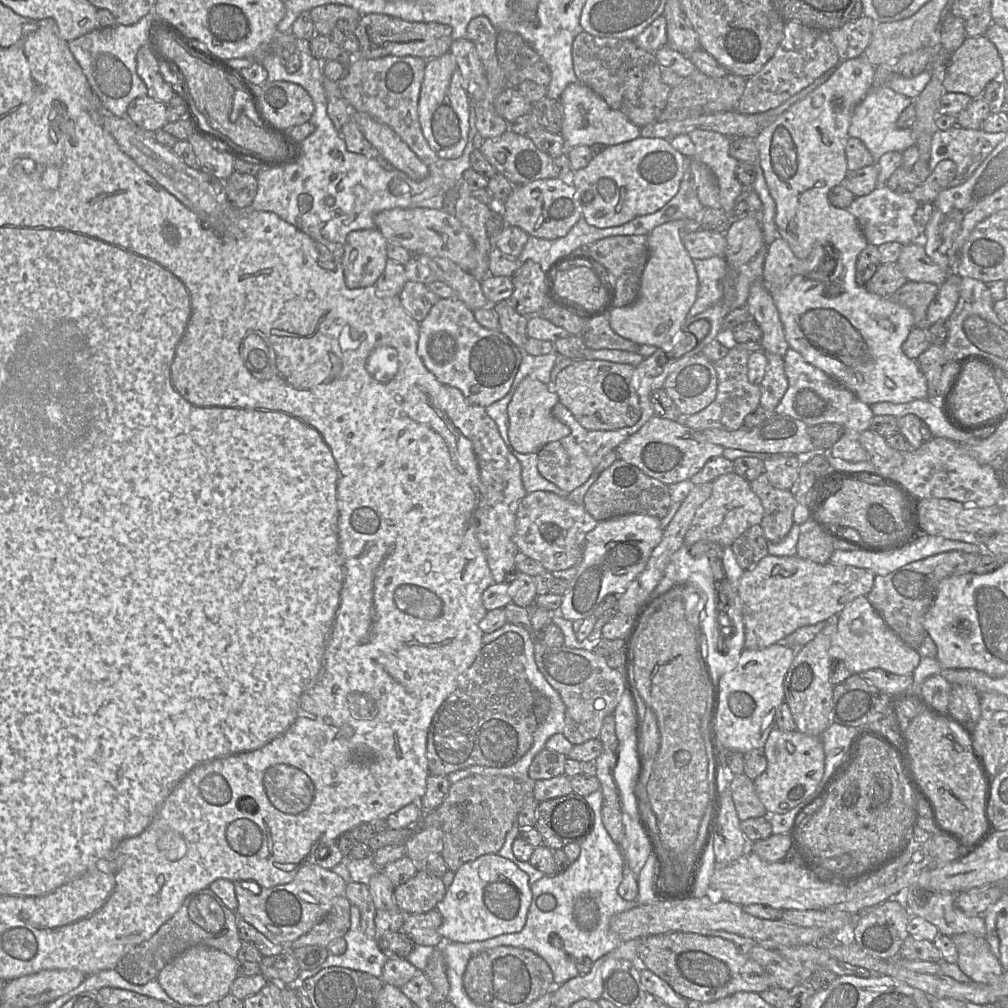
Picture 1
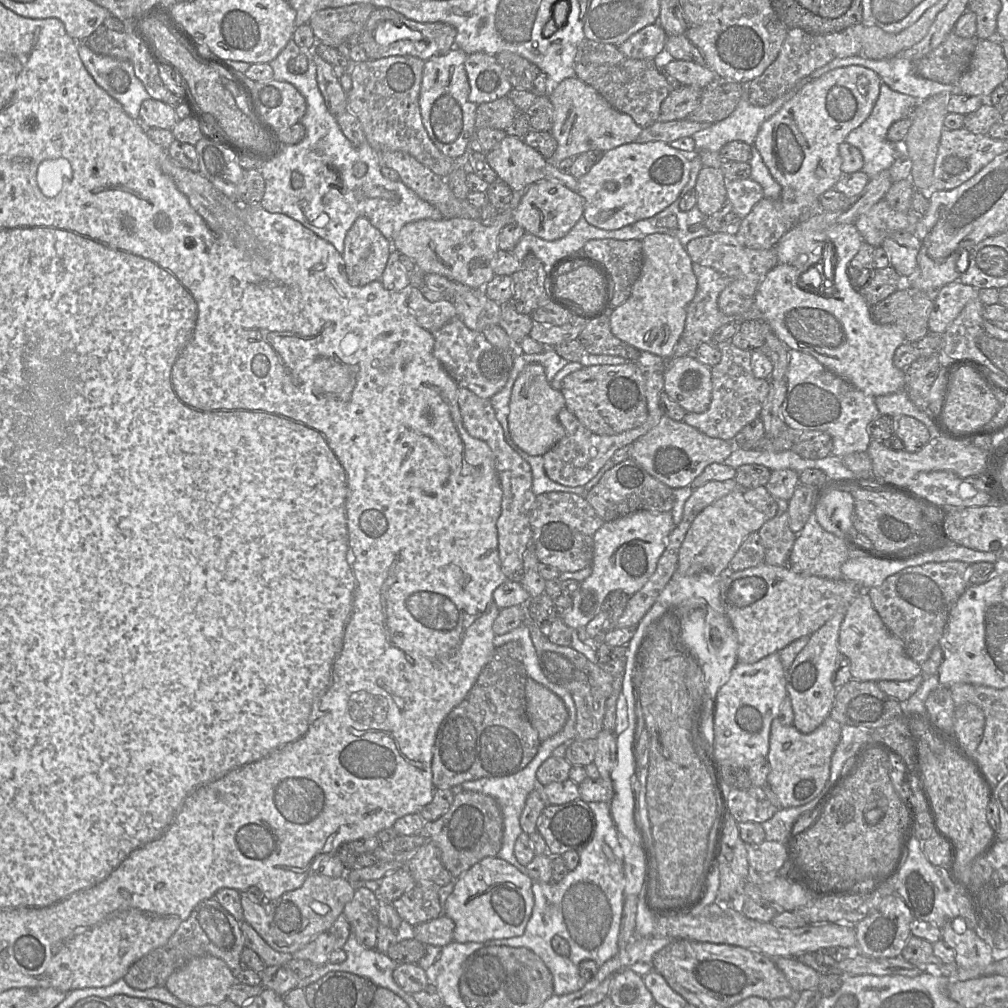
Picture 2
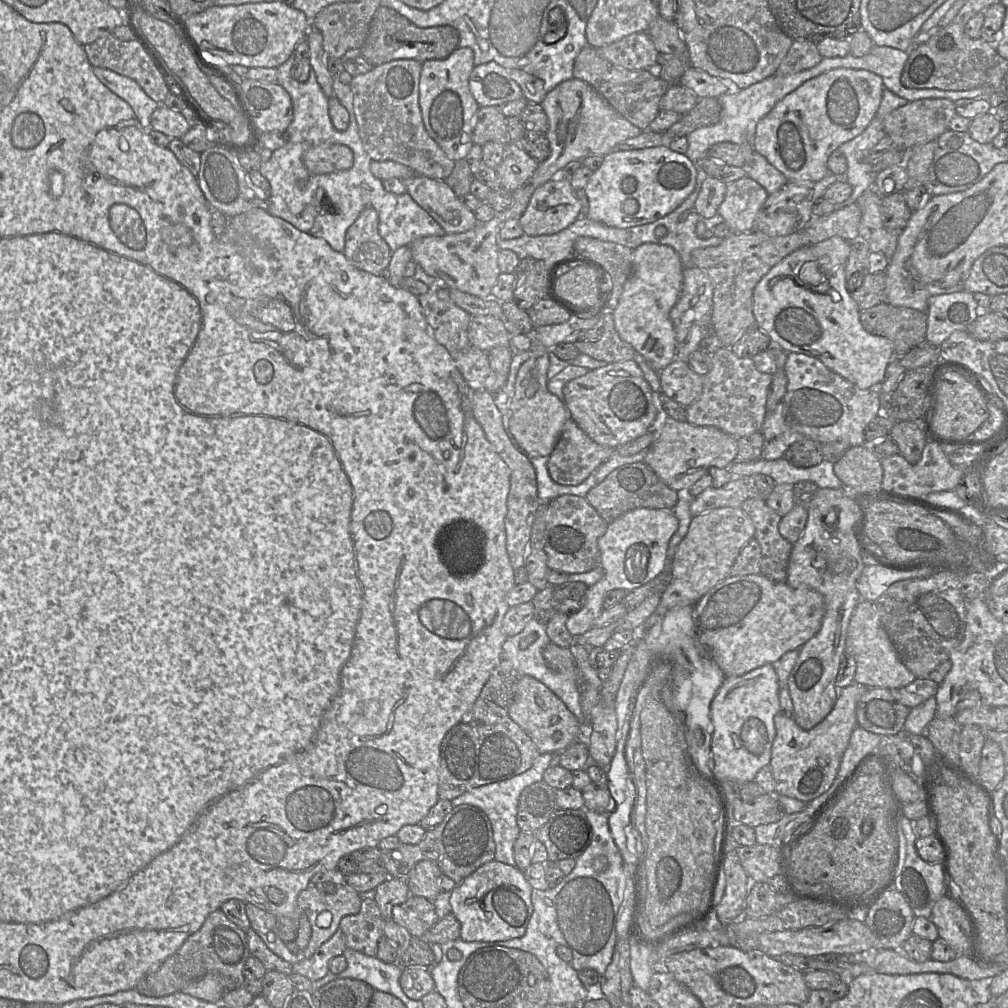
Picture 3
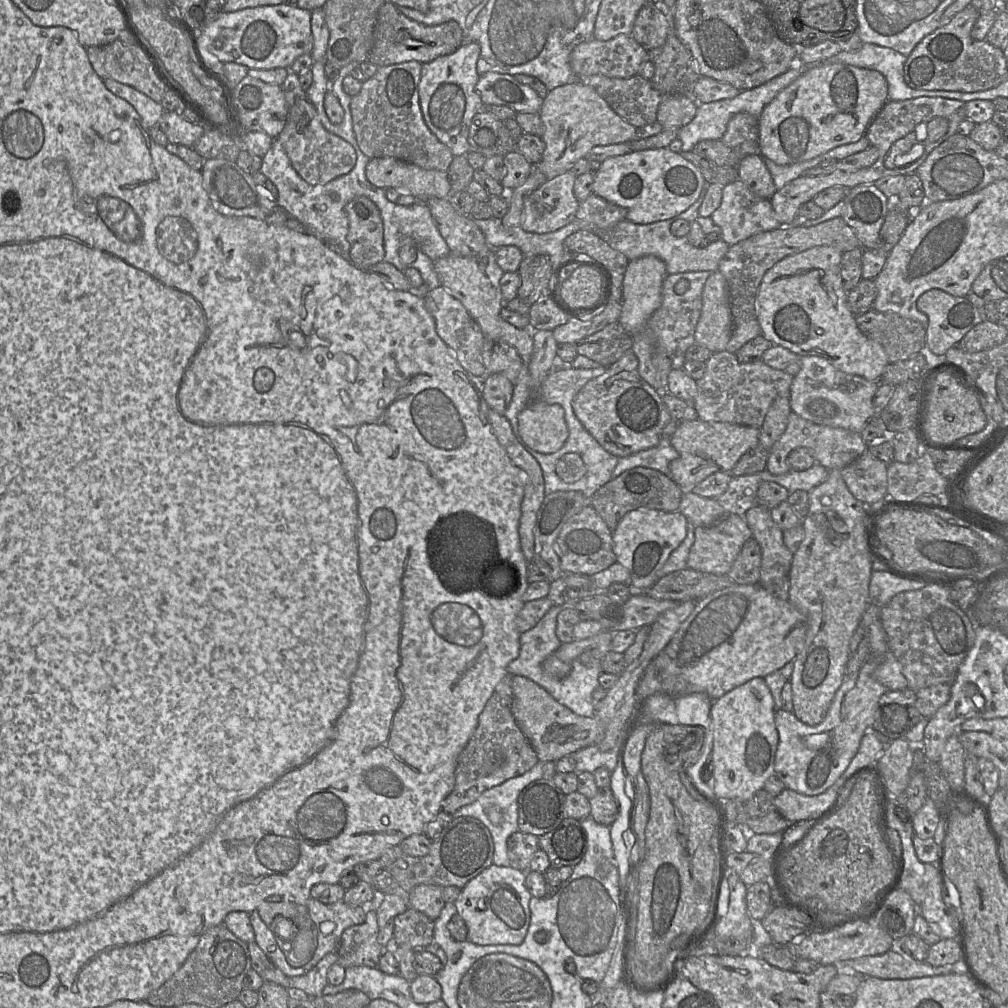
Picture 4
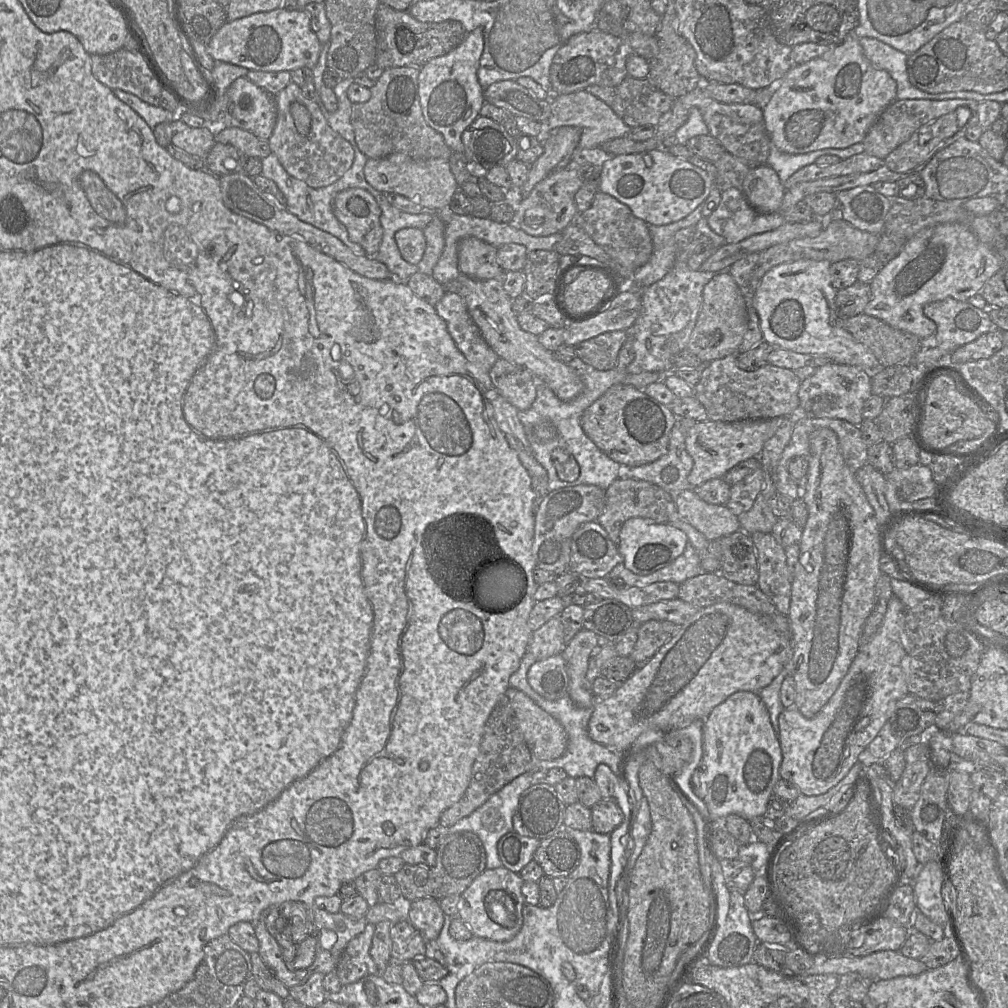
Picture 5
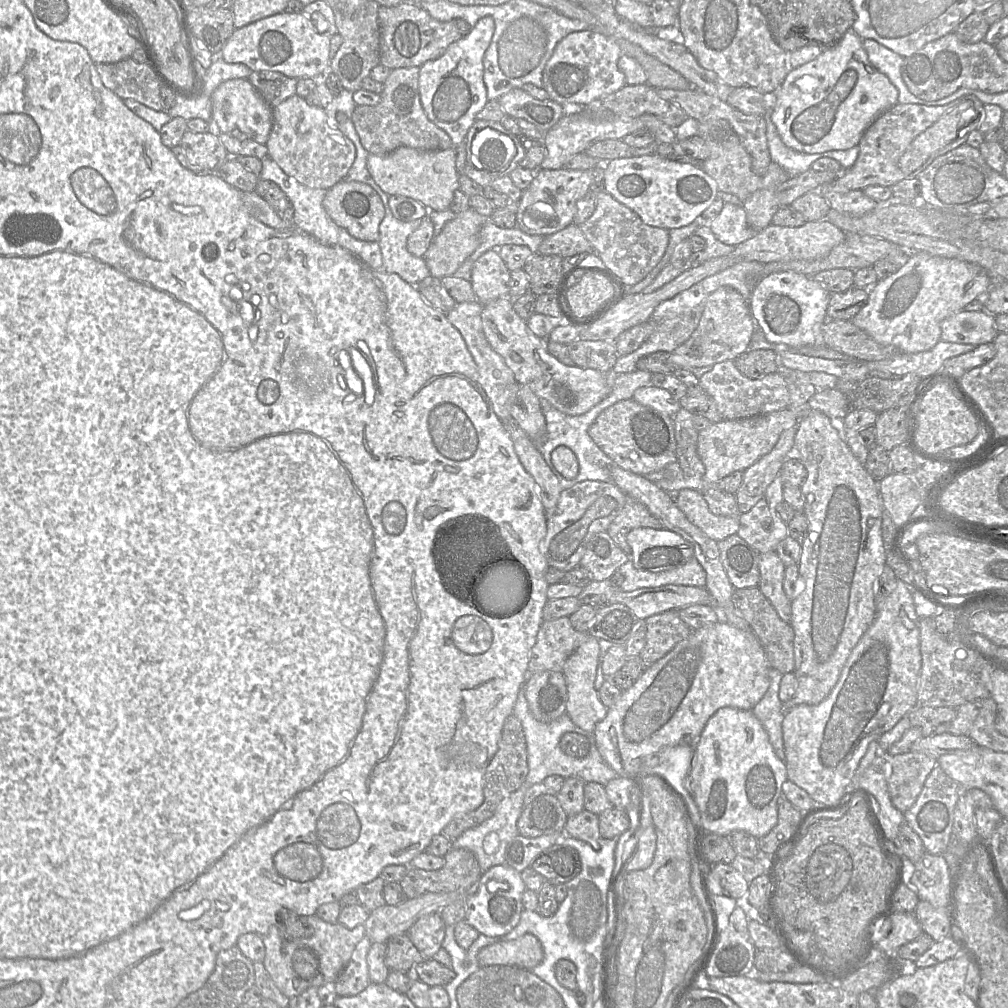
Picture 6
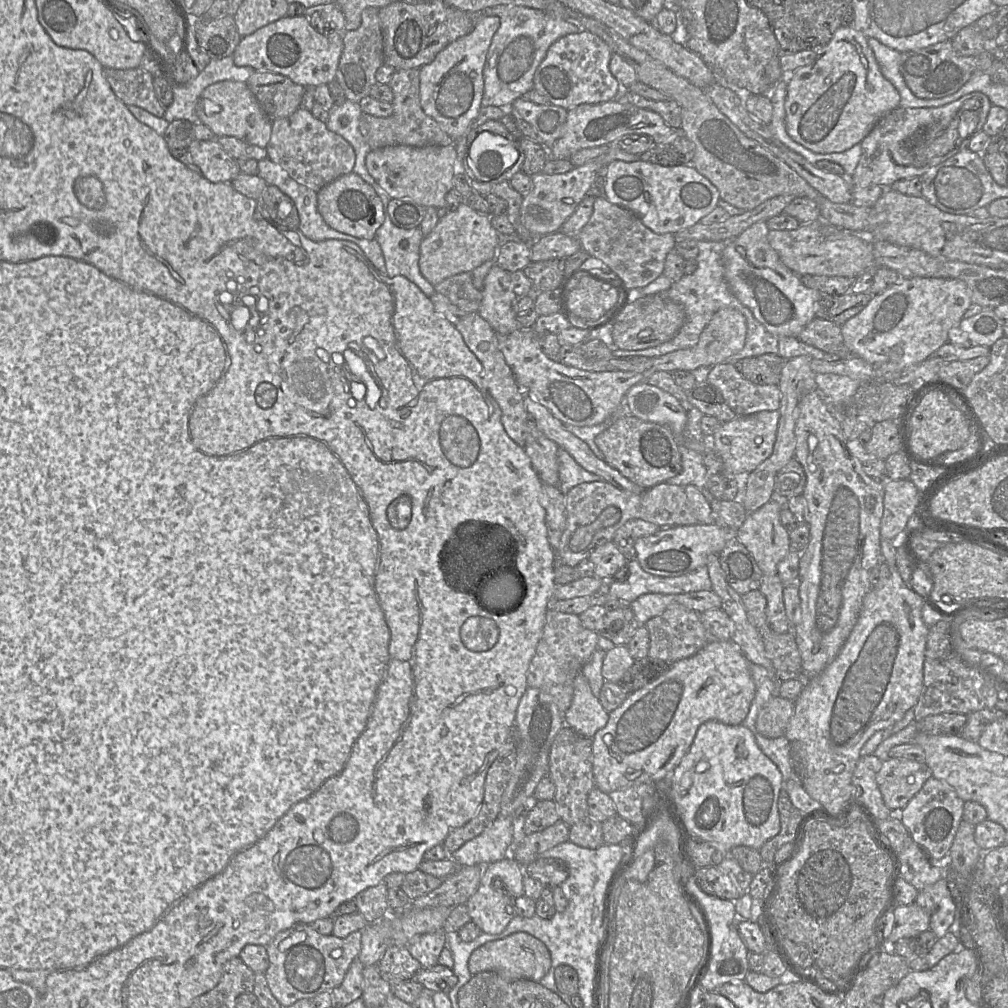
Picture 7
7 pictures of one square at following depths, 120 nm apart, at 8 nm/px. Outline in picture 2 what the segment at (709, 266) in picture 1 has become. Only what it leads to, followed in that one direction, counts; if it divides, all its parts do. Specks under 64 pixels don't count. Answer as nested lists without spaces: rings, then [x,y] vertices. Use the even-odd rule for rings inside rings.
[[[692,264],[697,279],[695,296],[687,306],[683,338],[694,351],[701,343],[710,342],[712,334],[727,323],[741,323],[740,316],[728,316],[718,308],[720,293],[731,278],[707,266]]]

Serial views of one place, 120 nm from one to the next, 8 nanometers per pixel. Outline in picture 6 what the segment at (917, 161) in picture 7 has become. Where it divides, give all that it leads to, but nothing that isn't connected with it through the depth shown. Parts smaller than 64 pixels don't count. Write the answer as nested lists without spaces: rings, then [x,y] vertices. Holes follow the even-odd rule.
[[[966,95],[943,106],[927,106],[922,104],[902,104],[897,103],[893,107],[883,112],[867,128],[863,134],[858,146],[859,155],[855,164],[848,170],[840,173],[840,177],[833,181],[836,191],[848,192],[852,190],[863,190],[867,186],[879,185],[892,187],[902,180],[917,178],[918,175],[937,157],[959,147],[967,142],[968,136],[974,130],[979,130],[985,117],[984,104],[974,95]],[[964,101],[971,101],[978,112],[978,117],[965,128],[961,128],[957,139],[942,149],[933,153],[927,161],[912,173],[904,173],[898,166],[898,162],[903,153],[907,150],[913,140],[934,123],[936,123],[945,114],[957,107]]]

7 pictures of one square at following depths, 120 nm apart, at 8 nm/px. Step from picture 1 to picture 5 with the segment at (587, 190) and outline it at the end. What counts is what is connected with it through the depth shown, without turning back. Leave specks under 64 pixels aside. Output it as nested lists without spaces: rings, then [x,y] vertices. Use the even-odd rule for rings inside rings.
[[[659,149],[613,156],[601,167],[598,191],[627,205],[648,225],[668,225],[687,217],[706,201],[714,186],[704,170]]]

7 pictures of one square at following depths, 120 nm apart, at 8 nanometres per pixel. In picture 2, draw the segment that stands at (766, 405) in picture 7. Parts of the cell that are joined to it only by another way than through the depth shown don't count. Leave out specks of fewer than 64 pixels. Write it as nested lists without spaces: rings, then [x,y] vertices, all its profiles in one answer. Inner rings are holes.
[[[734,345],[720,346],[721,360],[711,367],[712,394],[707,410],[701,413],[686,412],[683,422],[713,438],[732,441],[747,424],[760,417],[769,393],[769,380],[756,378],[751,368],[751,351]]]

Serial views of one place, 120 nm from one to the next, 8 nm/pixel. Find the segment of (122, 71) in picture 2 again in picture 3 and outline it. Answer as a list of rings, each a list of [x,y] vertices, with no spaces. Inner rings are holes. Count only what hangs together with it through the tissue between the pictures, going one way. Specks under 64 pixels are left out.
[[[93,67],[93,72],[109,90],[129,104],[144,128],[150,128],[151,114],[159,103],[152,100],[134,80],[126,76],[100,67]]]

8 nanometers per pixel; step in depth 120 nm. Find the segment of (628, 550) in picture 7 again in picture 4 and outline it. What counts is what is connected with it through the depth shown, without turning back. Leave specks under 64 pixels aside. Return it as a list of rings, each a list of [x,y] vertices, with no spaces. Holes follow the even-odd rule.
[[[635,467],[624,471],[597,490],[592,506],[607,523],[612,532],[630,511],[640,508],[676,512],[679,510],[683,489],[670,477],[651,468]]]

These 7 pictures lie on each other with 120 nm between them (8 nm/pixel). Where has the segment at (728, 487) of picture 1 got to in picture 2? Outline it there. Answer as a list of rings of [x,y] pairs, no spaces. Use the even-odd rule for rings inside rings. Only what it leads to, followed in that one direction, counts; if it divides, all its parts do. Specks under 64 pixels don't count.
[[[742,488],[732,491],[707,506],[694,519],[680,547],[676,571],[683,576],[701,572],[716,576],[726,573],[746,537],[752,532],[758,532],[765,522],[765,514],[745,500]]]

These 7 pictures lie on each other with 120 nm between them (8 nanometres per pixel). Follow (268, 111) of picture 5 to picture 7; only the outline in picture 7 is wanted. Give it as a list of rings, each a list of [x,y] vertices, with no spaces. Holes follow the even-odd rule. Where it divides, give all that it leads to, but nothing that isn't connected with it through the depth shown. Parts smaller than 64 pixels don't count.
[[[220,81],[208,86],[196,104],[199,122],[206,125],[216,137],[232,136],[249,144],[266,148],[272,132],[272,120],[265,114],[247,83]]]

